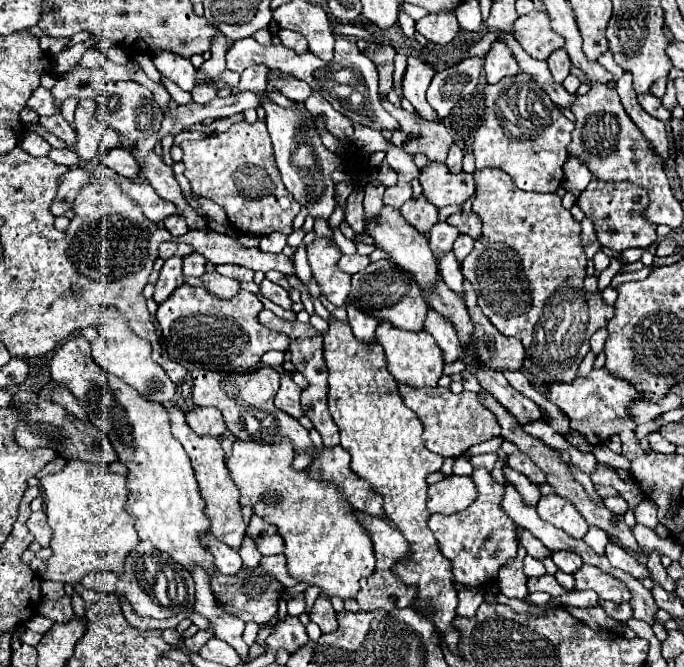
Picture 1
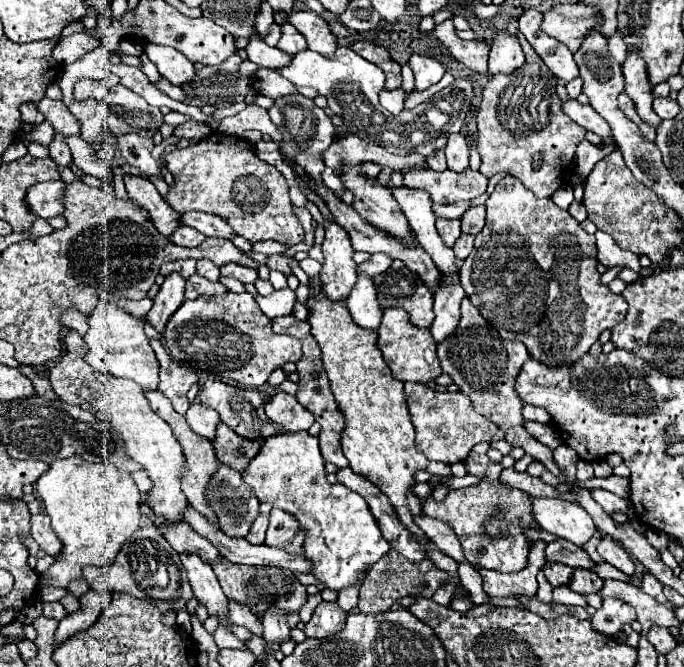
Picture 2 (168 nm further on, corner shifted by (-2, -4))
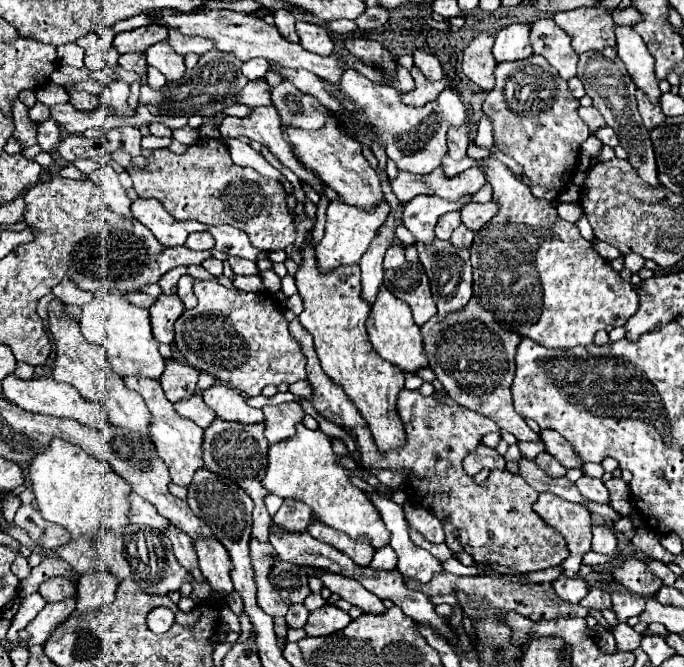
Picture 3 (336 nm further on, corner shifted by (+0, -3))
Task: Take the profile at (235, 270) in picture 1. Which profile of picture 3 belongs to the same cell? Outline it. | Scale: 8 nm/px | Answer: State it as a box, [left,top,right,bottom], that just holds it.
[228,256,258,276]

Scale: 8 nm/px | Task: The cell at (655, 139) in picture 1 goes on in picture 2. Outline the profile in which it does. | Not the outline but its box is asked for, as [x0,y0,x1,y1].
[622,49,662,127]

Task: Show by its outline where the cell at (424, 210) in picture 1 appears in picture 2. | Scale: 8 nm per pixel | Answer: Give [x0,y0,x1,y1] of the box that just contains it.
[434,201,470,219]

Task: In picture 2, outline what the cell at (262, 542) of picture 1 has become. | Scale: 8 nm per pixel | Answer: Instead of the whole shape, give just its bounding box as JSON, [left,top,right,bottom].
[266,509,306,553]

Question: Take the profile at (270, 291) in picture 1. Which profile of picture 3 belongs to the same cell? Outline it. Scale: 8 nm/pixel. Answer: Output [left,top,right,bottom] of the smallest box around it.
[234,276,264,292]

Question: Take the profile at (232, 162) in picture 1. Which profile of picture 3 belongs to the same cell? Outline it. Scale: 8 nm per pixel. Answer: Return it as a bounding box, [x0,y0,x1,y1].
[128,138,296,252]

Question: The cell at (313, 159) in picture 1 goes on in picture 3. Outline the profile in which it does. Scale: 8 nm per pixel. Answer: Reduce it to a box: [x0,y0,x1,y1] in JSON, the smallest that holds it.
[272,80,328,130]

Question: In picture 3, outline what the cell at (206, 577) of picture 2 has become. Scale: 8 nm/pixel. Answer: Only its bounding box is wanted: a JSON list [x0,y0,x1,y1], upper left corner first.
[164,526,198,570]

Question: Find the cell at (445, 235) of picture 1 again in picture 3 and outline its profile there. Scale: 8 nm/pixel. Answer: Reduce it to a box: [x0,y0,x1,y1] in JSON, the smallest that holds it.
[436,212,460,240]

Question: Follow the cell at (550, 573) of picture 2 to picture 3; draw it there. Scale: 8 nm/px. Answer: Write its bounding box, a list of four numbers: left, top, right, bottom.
[552,576,588,602]

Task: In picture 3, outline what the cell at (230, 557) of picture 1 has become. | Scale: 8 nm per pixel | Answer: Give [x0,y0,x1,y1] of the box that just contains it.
[130,492,170,530]

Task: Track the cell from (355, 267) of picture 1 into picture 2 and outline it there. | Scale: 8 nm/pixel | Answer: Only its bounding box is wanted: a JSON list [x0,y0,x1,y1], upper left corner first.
[358,253,392,277]

